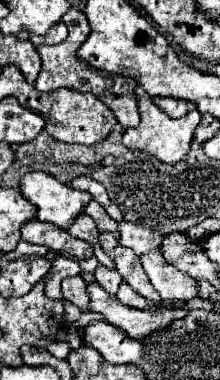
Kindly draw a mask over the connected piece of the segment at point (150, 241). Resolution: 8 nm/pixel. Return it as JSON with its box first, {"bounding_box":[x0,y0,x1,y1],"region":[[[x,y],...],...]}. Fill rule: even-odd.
{"bounding_box":[119,221,163,255],"region":[[[129,221],[119,223],[119,233],[121,233],[121,237],[119,237],[121,245],[133,249],[137,255],[159,249],[161,241],[163,241],[163,237],[157,231],[135,225],[135,223],[129,223]]]}

